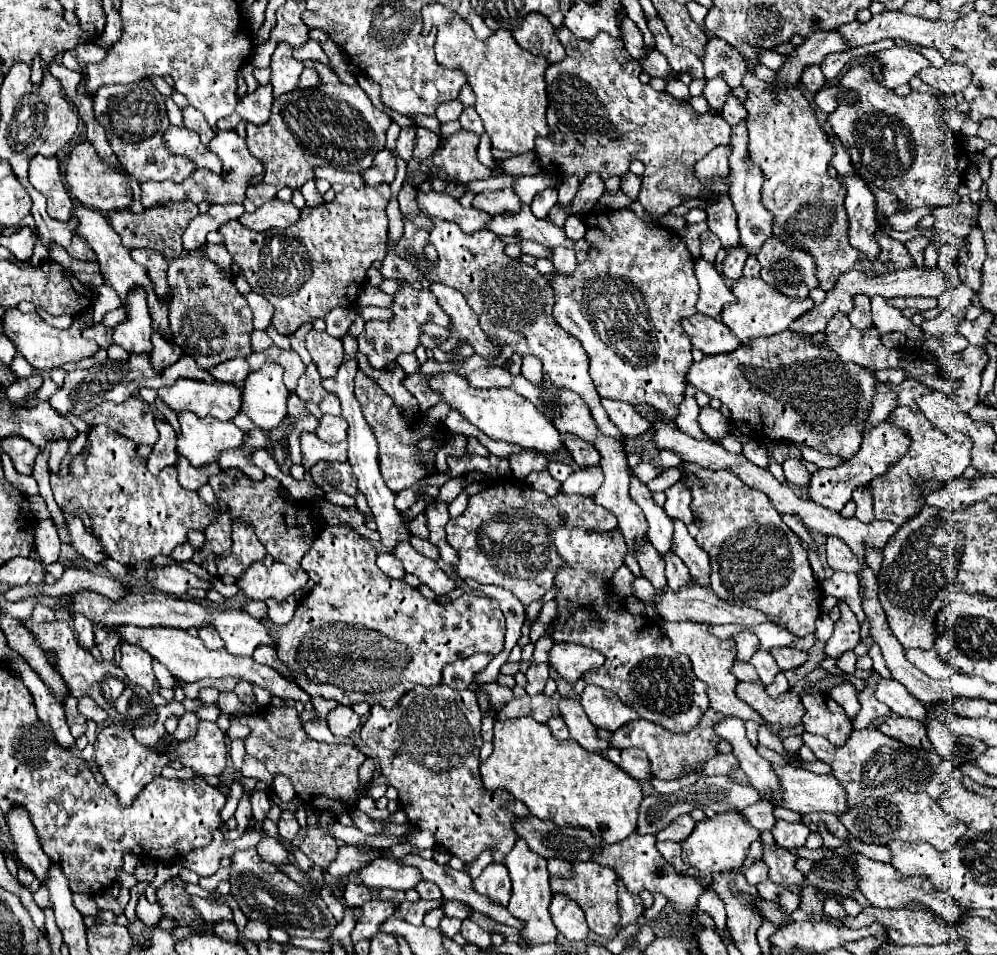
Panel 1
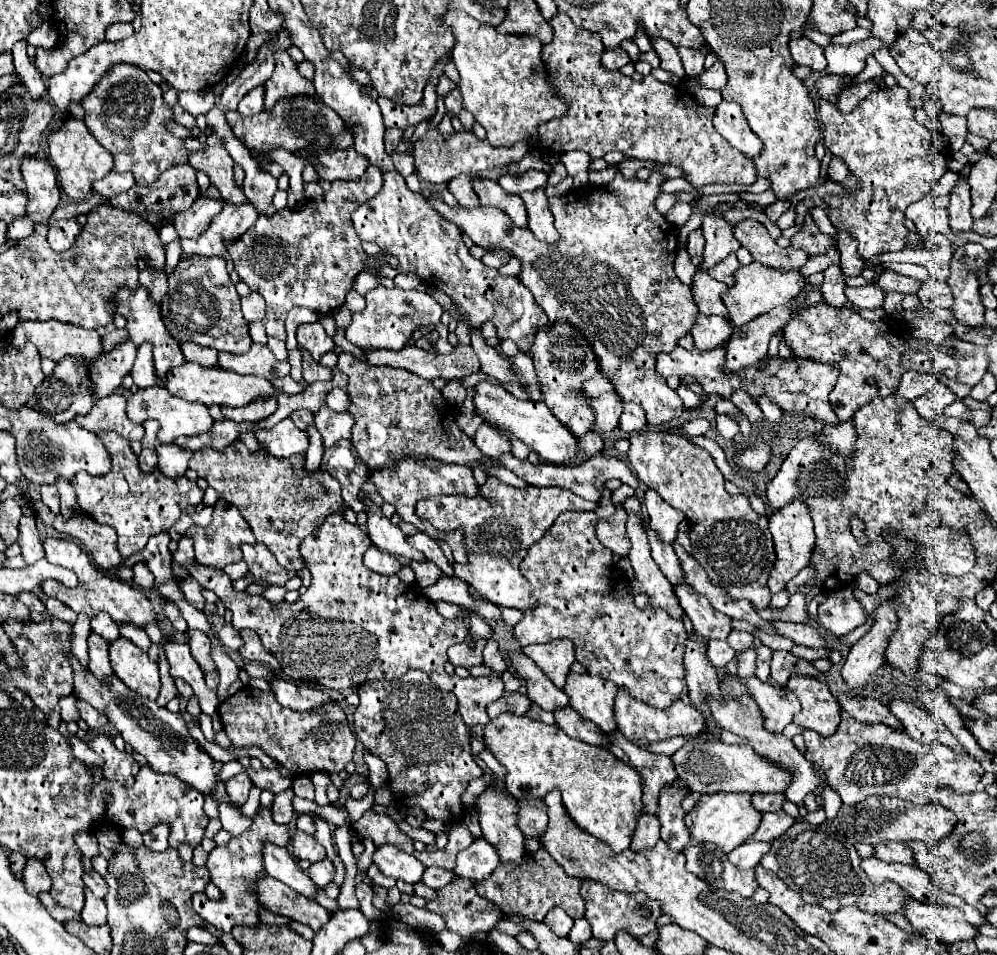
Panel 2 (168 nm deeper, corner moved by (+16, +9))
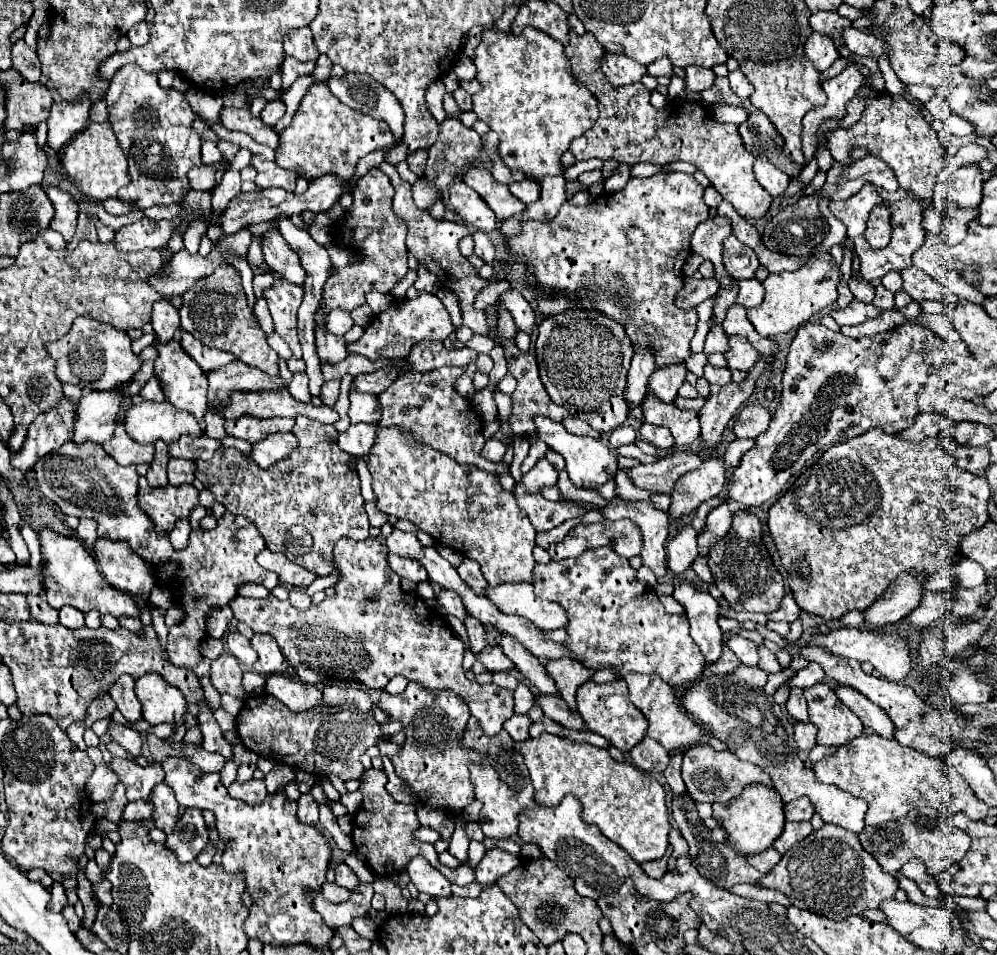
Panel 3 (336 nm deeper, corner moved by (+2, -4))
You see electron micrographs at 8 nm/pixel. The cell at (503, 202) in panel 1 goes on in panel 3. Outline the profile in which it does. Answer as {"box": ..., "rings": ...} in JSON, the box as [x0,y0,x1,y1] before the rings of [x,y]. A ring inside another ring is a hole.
{"box":[450,180,498,232],"rings":[[[462,180],[452,184],[450,204],[466,224],[482,232],[494,232],[498,228],[496,214],[490,212],[490,206],[482,200],[482,196],[470,186],[466,186]]]}

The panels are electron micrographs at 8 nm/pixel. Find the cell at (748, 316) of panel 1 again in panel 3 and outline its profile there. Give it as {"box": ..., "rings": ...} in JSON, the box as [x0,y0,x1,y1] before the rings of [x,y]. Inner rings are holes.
{"box":[748,252,840,336],"rings":[[[820,252],[806,264],[802,264],[794,272],[780,272],[770,274],[762,284],[766,288],[764,302],[758,308],[748,310],[748,318],[752,320],[752,326],[762,336],[776,336],[782,332],[790,332],[804,324],[812,314],[832,306],[838,298],[836,286],[838,286],[840,274],[834,264],[834,258],[830,252]]]}

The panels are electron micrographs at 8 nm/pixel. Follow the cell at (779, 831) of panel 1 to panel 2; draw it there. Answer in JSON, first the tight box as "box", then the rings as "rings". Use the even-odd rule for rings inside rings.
{"box":[752,811,794,841],"rings":[[[778,811],[778,813],[762,813],[762,821],[760,827],[756,829],[756,833],[752,835],[752,839],[756,841],[774,841],[780,835],[784,835],[792,825],[794,825],[794,817]]]}

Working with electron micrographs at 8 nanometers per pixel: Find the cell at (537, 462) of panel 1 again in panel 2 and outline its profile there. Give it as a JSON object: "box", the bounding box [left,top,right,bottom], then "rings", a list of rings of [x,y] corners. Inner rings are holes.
{"box":[474,427,512,459],"rings":[[[480,427],[476,431],[476,439],[474,439],[476,447],[482,451],[482,455],[490,457],[490,459],[500,459],[506,453],[512,453],[512,445],[504,435],[496,435],[496,431],[492,431],[490,427]]]}

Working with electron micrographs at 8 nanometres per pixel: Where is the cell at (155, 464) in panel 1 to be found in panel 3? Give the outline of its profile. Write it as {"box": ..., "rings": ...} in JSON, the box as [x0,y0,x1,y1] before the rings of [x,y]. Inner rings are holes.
{"box":[146,440,170,488],"rings":[[[158,440],[154,444],[154,448],[156,448],[156,454],[154,454],[154,460],[150,462],[150,468],[146,472],[146,480],[148,480],[150,486],[158,488],[158,486],[164,486],[168,482],[168,478],[166,478],[166,466],[168,466],[170,456],[168,456],[168,444],[166,442]]]}

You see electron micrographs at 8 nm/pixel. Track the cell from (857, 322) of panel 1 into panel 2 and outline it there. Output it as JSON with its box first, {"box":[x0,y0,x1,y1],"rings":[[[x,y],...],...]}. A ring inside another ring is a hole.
{"box":[822,267,848,307],"rings":[[[828,267],[828,269],[824,271],[824,283],[822,283],[824,301],[826,301],[828,305],[834,305],[834,307],[844,307],[844,305],[848,303],[844,289],[846,289],[846,283],[842,281],[840,269],[838,269],[838,267]],[[832,271],[838,273],[836,279],[834,279],[834,275],[830,275]]]}

